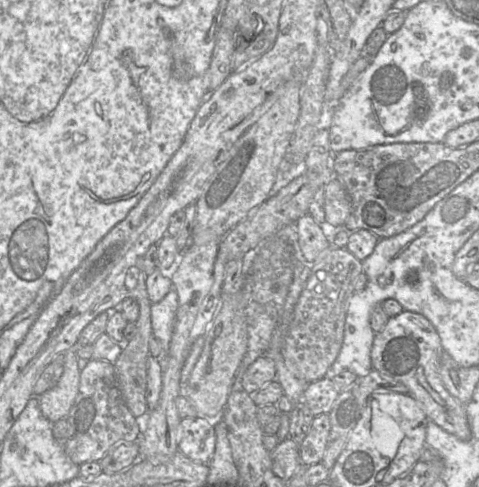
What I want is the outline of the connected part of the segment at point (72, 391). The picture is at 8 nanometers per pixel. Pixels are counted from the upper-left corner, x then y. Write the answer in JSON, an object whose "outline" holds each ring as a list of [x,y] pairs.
{"outline":[[[73,349],[64,352],[64,371],[57,384],[37,396],[43,416],[51,422],[67,418],[78,394],[80,370]]]}

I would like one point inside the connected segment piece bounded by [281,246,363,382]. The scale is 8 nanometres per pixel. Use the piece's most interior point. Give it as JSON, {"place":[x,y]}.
{"place":[314,338]}

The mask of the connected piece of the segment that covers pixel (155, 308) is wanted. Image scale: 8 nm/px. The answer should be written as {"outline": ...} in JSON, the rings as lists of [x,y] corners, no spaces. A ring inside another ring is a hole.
{"outline":[[[171,289],[160,302],[151,305],[152,332],[161,343],[163,355],[169,349],[178,305],[179,297],[175,289]]]}

